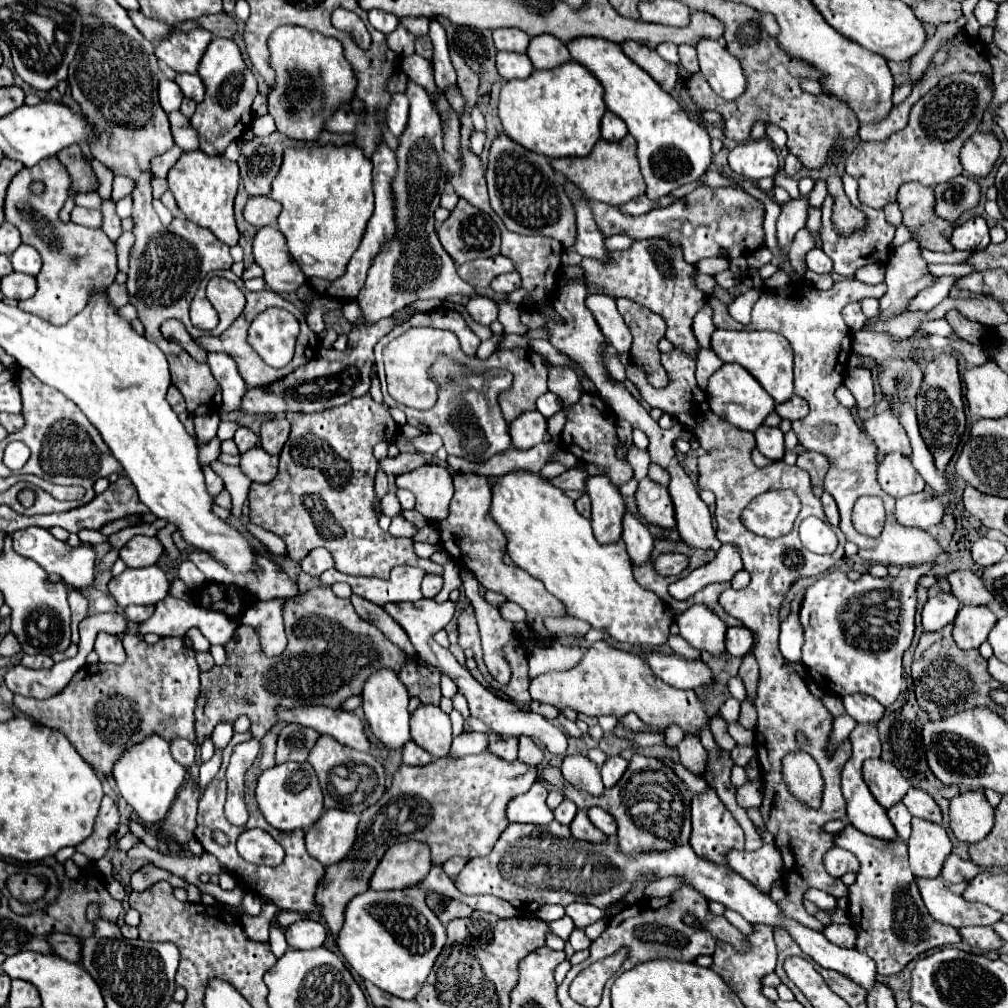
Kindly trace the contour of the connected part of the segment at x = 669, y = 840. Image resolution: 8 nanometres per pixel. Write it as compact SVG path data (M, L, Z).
M634 755L622 779L592 799L594 805L608 811L618 823L618 843L626 855L640 855L640 851L668 851L680 847L690 839L690 799L692 791L674 771L660 761L644 755Z

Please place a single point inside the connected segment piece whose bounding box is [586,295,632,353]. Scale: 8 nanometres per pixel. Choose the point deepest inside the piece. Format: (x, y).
(603, 308)

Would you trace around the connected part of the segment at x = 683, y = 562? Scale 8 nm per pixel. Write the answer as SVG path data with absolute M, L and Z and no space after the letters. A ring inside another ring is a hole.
M678 553L660 555L656 559L656 571L660 571L660 575L678 575L686 565L688 565L688 559Z

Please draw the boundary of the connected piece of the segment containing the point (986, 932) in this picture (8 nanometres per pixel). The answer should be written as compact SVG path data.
M962 927L960 935L964 941L968 941L972 947L980 947L984 951L996 951L1004 945L1000 935L992 927Z

